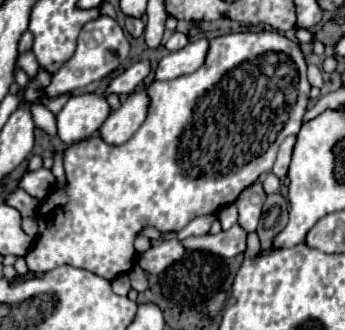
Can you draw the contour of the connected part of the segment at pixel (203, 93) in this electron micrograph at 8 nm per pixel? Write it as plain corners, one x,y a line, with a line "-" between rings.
243,31
243,33
229,33
229,35
223,35
223,37
211,39
207,59
195,73
183,75
183,77
173,79
173,81
151,81
149,83
149,87
147,87
147,95
149,95
147,119
143,121
143,125
137,129
137,133
127,143
123,143
119,147
111,147
99,135
95,135
95,137
83,139
79,143
73,143
63,153
63,165
65,165
65,175
67,175
69,185
65,189
55,189
41,203
41,207
37,211
39,233
37,233
35,245
25,255
29,271
31,273
47,273
47,271
65,263
65,265
73,265
73,267
93,271
93,273
105,277
107,281
113,281
119,273
127,273
133,267
133,255
135,255
133,241
145,225
153,225
159,231
181,231
195,217
211,215
211,213
219,211
221,207
231,205
245,187
253,185
259,179
261,173
271,173
277,149
283,143
283,139
289,137
289,135
297,135
299,127
303,125
303,115
305,115
307,103
309,103
309,89
311,87
309,87
309,81
307,81
307,63
305,63
301,45
297,41
291,41
277,31
259,31
259,33

